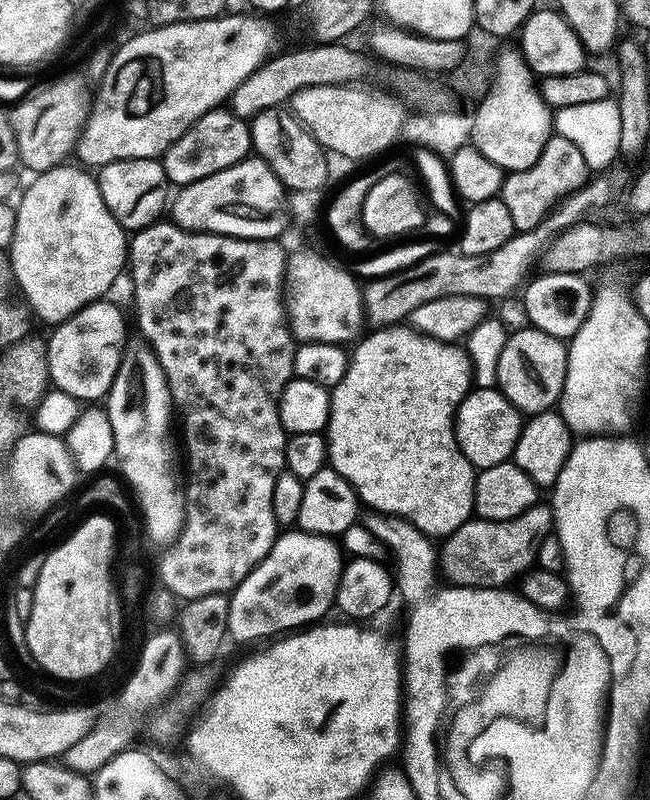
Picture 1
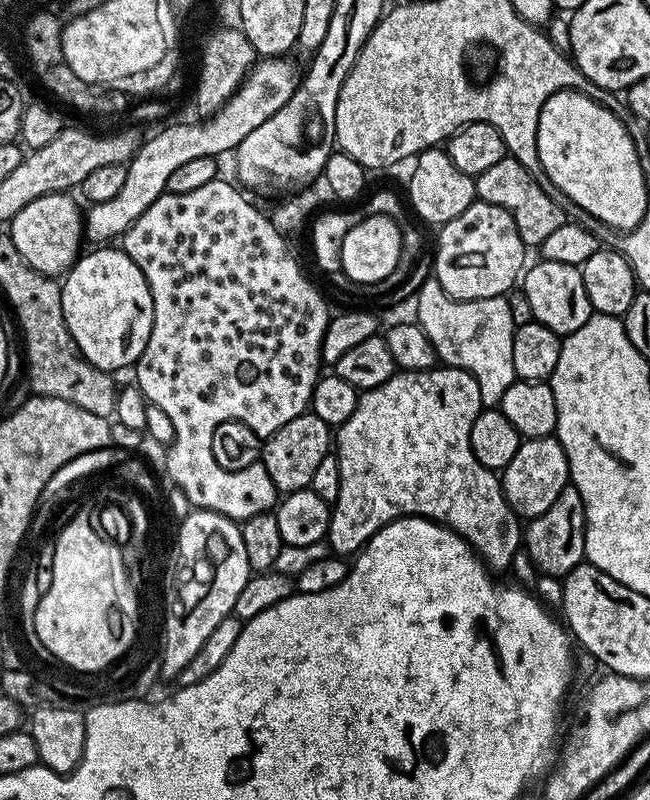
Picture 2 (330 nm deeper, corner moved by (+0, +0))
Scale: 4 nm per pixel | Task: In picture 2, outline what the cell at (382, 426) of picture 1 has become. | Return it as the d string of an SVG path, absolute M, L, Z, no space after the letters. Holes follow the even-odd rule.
M447 366L427 368L421 372L400 370L386 382L382 382L382 386L374 386L370 390L360 392L358 406L354 406L354 414L350 414L350 418L346 418L346 422L339 425L334 436L334 455L338 458L338 470L342 470L342 490L338 490L338 498L330 508L326 537L329 549L337 557L351 557L353 554L359 553L379 528L385 528L390 522L401 520L404 516L424 516L427 520L434 520L437 524L453 528L465 542L472 546L476 555L488 565L489 569L510 567L516 551L521 551L522 548L522 520L506 502L504 488L500 485L500 476L493 469L482 466L482 462L478 462L478 458L474 458L474 450L470 446L470 430L474 426L474 418L478 418L481 410L478 382L475 381L472 374L464 369Z

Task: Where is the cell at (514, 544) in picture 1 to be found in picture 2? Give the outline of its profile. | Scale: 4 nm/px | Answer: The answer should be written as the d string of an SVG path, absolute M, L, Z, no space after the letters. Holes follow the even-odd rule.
M571 486L558 494L558 502L546 510L546 514L535 516L527 521L522 532L522 544L528 548L528 556L548 576L563 578L579 564L585 563L586 557L586 510L582 504L582 494Z

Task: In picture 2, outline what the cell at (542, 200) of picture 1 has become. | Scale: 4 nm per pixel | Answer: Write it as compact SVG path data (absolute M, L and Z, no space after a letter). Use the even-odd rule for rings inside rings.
M506 154L502 162L482 170L482 174L478 174L474 179L477 197L494 206L502 206L502 210L510 213L526 246L539 246L546 242L552 231L558 230L558 226L566 223L563 210L556 205L556 196L545 185L539 184L530 174L530 170L526 170L526 166L522 166L522 162L518 162L513 156Z

